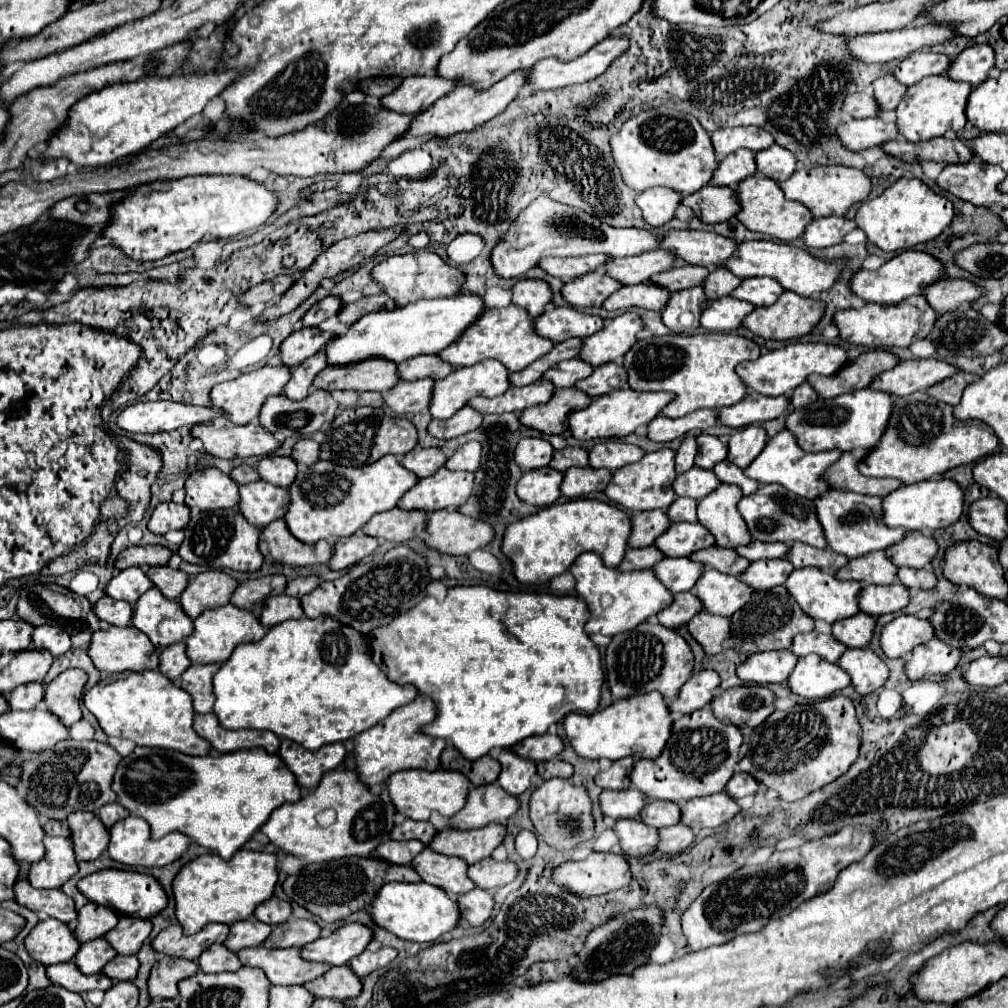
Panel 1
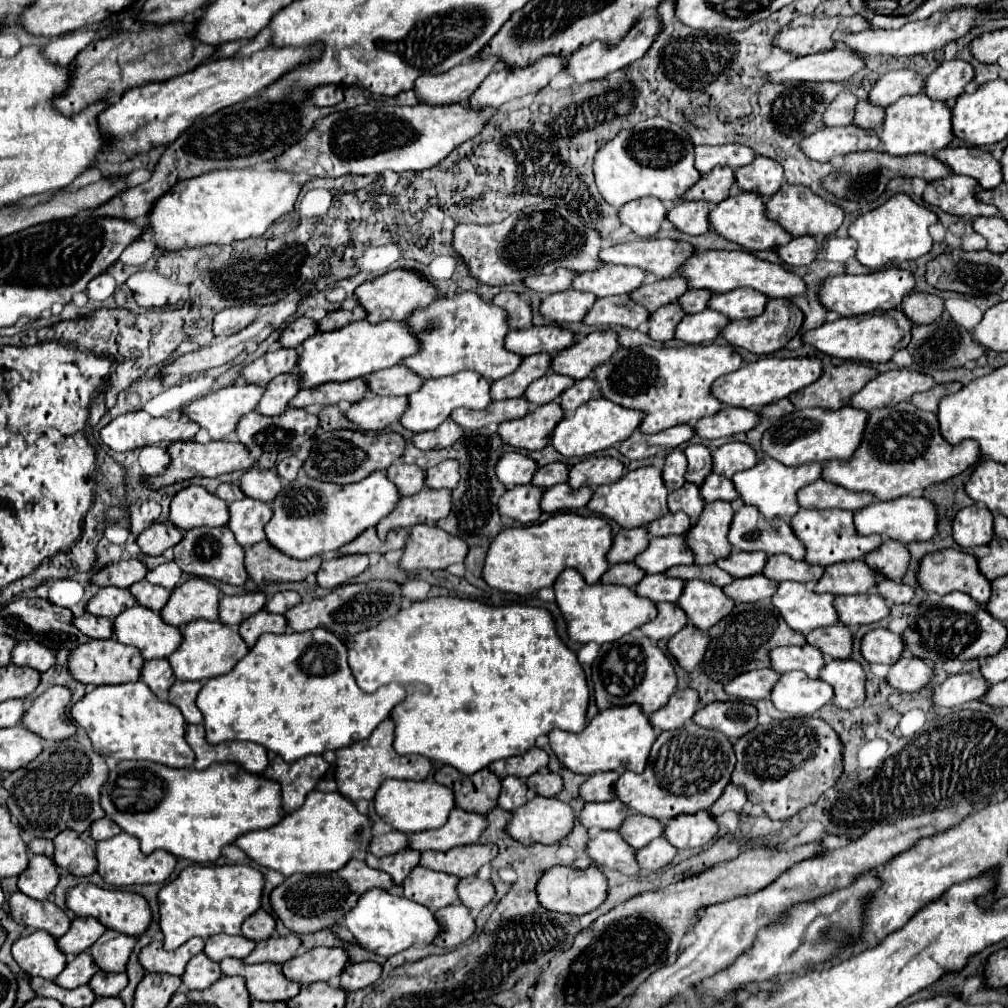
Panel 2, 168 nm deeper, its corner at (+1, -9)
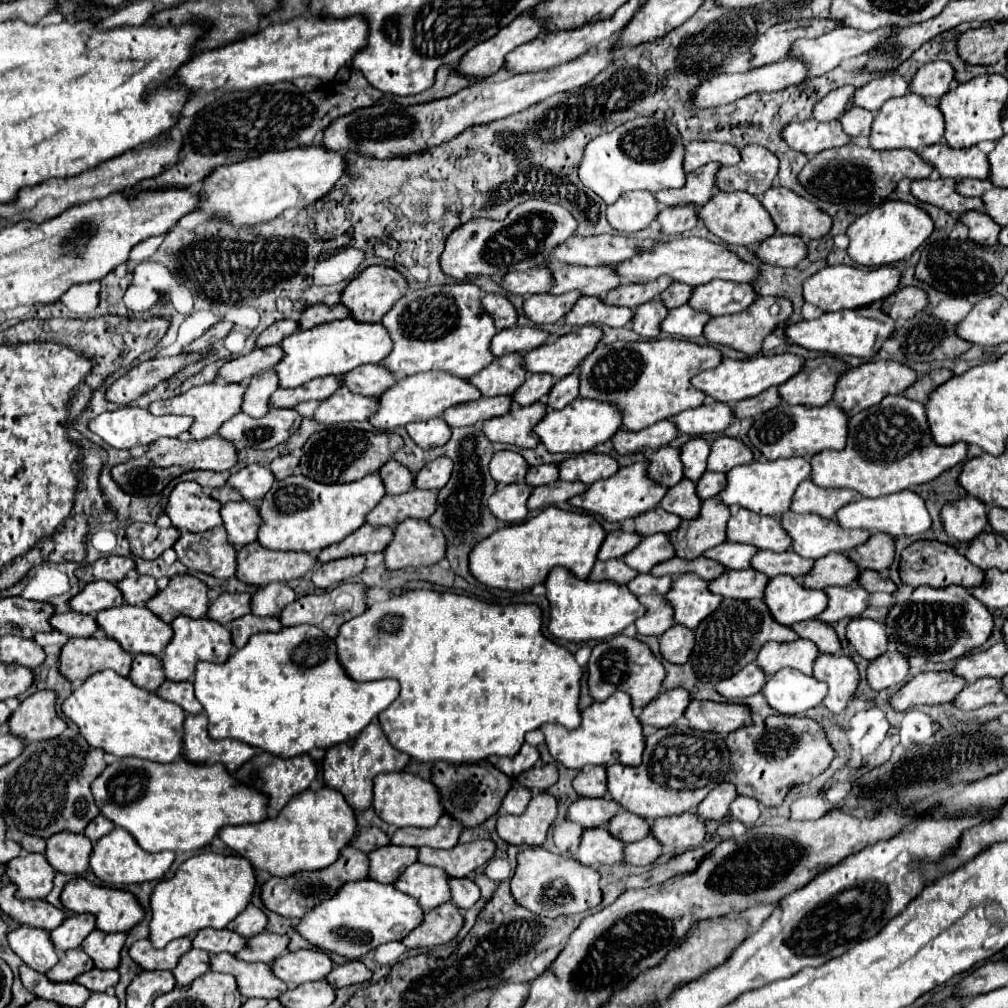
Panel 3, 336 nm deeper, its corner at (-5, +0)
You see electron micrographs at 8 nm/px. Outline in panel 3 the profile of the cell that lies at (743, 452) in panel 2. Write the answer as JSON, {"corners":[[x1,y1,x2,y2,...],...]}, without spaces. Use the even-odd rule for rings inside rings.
{"corners":[[721,436,711,444,711,454,707,458,707,470,727,474,731,468,741,466,741,464,751,464,751,462,753,462,753,452,741,440],[727,462,733,462,733,464,723,466]]}

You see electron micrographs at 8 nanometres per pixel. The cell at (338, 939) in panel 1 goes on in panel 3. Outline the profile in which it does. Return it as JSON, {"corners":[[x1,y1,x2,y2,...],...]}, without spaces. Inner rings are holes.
{"corners":[[297,950,297,952,285,952,279,956,271,970,273,974,283,980,289,988,295,988,305,982,325,980,325,976,331,972,333,962,323,950]]}

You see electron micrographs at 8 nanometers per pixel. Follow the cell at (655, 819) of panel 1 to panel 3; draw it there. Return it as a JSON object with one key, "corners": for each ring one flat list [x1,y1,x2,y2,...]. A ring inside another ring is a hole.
{"corners":[[619,810,619,812,611,818,607,830,609,830,611,836,619,838,619,840,625,842,625,844,627,844,627,842,637,842,637,840,649,836,649,834,647,834,649,824,647,824,643,818,635,818,635,814,631,814,631,812,627,812,627,810]]}

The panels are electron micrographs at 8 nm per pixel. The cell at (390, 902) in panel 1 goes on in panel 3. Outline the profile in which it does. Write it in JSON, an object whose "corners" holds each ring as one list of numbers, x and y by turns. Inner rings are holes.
{"corners":[[367,878,363,882,347,882,347,886,341,886,335,896,311,908,293,930,323,952,335,952,347,960,357,960,379,944,403,940,415,926,419,926,421,918,423,910,419,910,419,904,395,890,393,884,379,884]]}

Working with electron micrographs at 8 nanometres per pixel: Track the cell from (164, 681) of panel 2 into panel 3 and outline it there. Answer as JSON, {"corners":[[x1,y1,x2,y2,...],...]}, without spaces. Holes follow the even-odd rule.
{"corners":[[147,654,133,656,129,680,147,692,155,692,159,688,159,682,165,682,161,660,157,656]]}

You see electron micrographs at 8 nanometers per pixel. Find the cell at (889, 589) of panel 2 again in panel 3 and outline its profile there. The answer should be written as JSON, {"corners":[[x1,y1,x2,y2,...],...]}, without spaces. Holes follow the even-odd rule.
{"corners":[[863,570,857,576,857,584,861,584,861,588,865,588,867,592,895,592,895,584,887,578,887,574,879,574,873,570]]}

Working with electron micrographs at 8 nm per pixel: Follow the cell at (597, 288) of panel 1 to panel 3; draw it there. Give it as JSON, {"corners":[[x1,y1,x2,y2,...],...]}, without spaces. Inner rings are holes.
{"corners":[[547,292,533,294,523,302,523,312,535,326,553,324,561,320,567,310,571,310,571,306,577,302,579,296,581,294,575,294,575,292,567,292,561,296,551,296]]}

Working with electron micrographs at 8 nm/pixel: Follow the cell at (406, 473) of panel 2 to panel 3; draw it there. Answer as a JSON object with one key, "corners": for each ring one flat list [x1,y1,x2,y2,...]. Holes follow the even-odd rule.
{"corners":[[389,460,379,470,379,476,385,484,385,494,395,496,395,494,403,494,413,488,413,474,405,466,399,466,399,462,395,462,395,460]]}

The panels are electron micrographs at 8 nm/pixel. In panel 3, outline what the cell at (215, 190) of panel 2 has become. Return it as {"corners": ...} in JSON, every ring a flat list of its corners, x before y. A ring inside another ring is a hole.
{"corners":[[307,146,275,154,261,154,259,158,249,158,245,162,213,170,213,174,203,180,199,208,215,216,225,214,233,226,245,228,273,220,283,210,307,208,327,198,341,182,341,178,345,178,345,174,345,156,325,146]]}

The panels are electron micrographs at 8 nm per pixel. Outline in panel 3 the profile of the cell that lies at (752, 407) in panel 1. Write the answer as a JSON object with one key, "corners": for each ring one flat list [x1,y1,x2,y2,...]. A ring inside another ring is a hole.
{"corners":[[707,400,703,406,679,412,671,418,681,434,687,436,703,436,713,432,723,432,731,422,731,408,727,404]]}

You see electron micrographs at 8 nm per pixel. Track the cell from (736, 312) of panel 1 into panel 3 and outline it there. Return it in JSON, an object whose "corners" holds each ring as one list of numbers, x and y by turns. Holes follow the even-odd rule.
{"corners":[[683,304,675,310,669,310,665,320,661,322,661,332,675,336,675,338,695,338,701,336,703,326,711,320,705,314,693,314,691,306]]}

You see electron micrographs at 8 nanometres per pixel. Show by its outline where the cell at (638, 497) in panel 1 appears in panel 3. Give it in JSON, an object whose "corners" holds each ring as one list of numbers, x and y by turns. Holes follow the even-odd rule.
{"corners":[[637,462,625,468,619,468,617,474,613,474,607,480,599,480,595,484,591,484,583,494,575,496,569,500,571,506,581,508,589,514,599,514,603,516,607,522,621,522,625,518,635,518,651,508,655,508,661,498,665,496,665,488,663,486,655,486,649,478,647,478,647,464,645,462]]}

